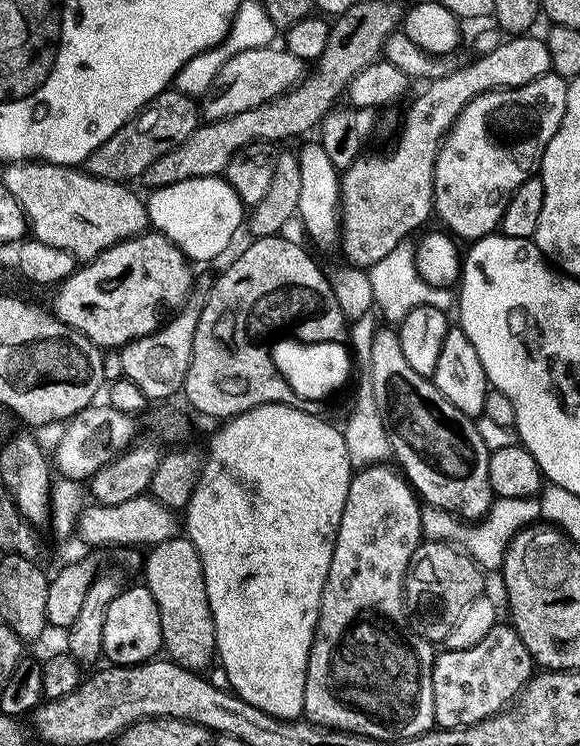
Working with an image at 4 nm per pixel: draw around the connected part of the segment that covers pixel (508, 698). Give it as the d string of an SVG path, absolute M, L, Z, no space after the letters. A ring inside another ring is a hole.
M504 622L497 623L496 628L486 634L482 646L474 646L474 650L441 651L432 667L437 725L444 730L473 728L475 724L499 716L515 705L533 675L532 656L516 629Z

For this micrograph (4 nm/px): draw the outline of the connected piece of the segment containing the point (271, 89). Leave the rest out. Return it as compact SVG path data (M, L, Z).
M273 46L262 50L248 50L229 57L216 79L215 94L203 101L203 119L208 122L233 120L238 114L246 114L246 110L261 108L271 100L279 100L293 91L305 79L305 61L295 57L290 51L279 52L278 49L279 47Z

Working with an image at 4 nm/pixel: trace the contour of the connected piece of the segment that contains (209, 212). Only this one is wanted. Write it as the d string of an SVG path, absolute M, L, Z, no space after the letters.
M219 176L198 177L179 182L172 188L155 189L147 197L148 223L161 236L183 250L189 261L211 265L234 234L246 224L246 207L227 179Z

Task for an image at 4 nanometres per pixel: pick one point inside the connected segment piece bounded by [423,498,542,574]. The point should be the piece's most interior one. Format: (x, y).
(487, 543)

